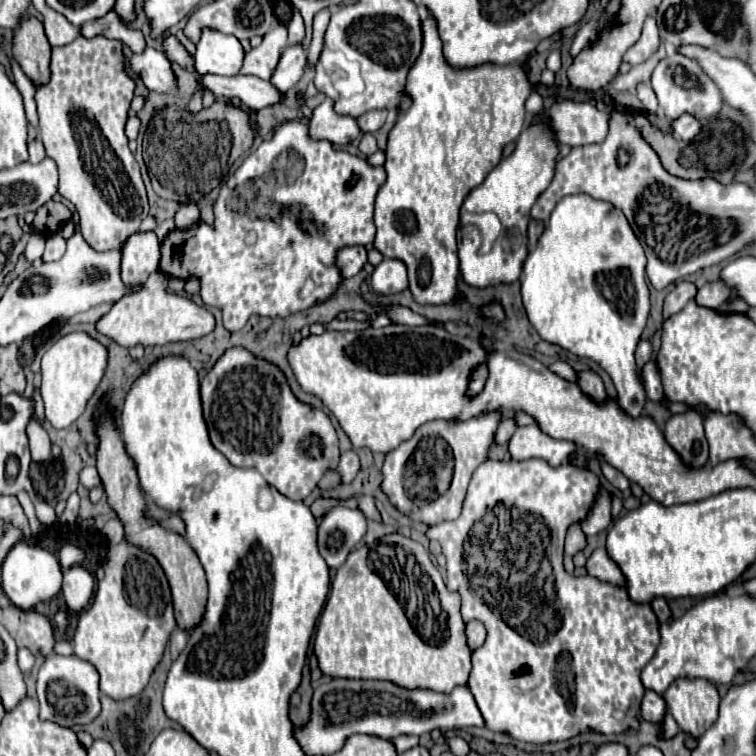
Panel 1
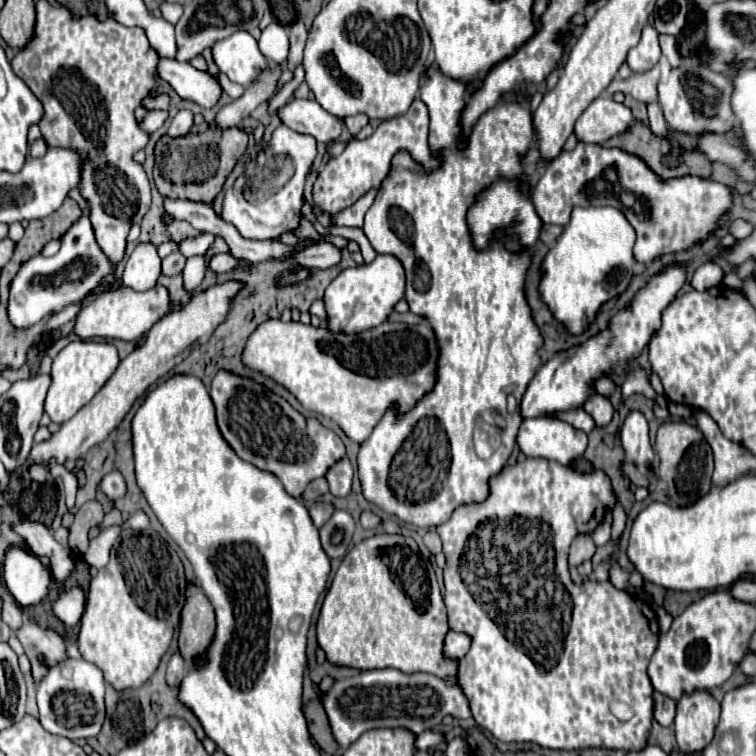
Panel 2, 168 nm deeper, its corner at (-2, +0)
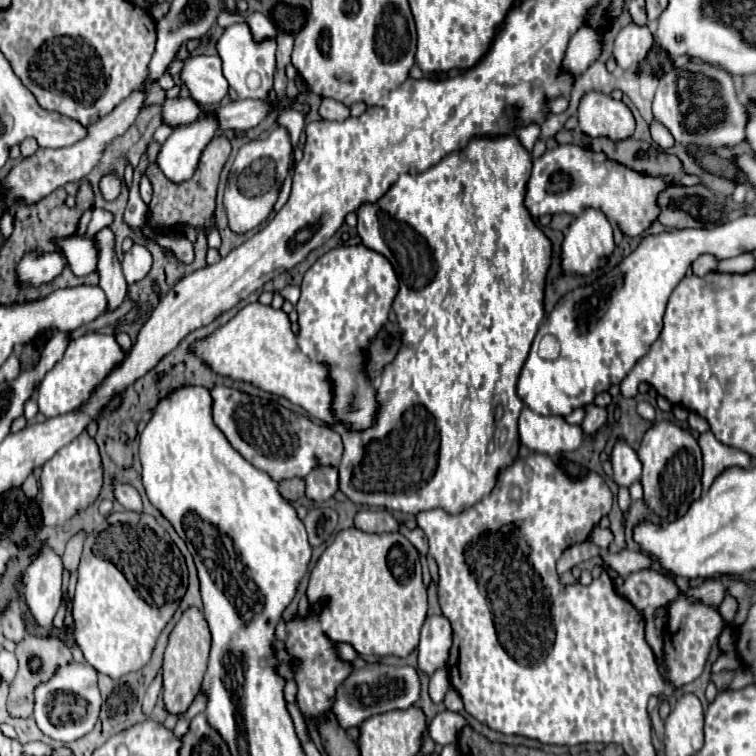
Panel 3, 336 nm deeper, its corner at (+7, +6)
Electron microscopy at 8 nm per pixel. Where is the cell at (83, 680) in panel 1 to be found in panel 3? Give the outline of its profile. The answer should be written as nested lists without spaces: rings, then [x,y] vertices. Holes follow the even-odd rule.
[[[74,662],[74,664],[68,664],[66,668],[60,668],[54,674],[54,680],[48,680],[46,684],[40,684],[36,688],[34,720],[46,736],[68,744],[86,736],[94,728],[100,714],[100,706],[102,706],[96,676],[98,672],[90,664]]]

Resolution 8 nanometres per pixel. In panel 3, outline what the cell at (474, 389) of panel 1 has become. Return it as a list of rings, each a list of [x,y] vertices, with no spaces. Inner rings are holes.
[[[510,136],[474,138],[460,154],[446,156],[434,168],[418,176],[416,182],[396,182],[384,198],[380,198],[374,204],[364,204],[358,210],[358,234],[364,246],[384,254],[394,266],[400,280],[400,292],[394,298],[394,312],[402,334],[402,348],[398,350],[396,358],[384,368],[380,376],[380,386],[378,386],[380,410],[376,416],[376,426],[364,432],[334,426],[344,440],[344,456],[338,466],[338,486],[340,486],[340,492],[344,492],[354,504],[382,506],[382,508],[398,510],[406,514],[418,514],[430,508],[442,508],[450,514],[458,514],[474,506],[478,500],[486,498],[492,492],[500,470],[512,466],[512,462],[516,460],[518,448],[520,448],[518,416],[522,410],[522,400],[516,394],[516,382],[518,382],[522,364],[526,362],[526,356],[530,352],[530,344],[544,318],[544,286],[546,286],[546,272],[552,262],[552,242],[534,224],[528,208],[524,206],[530,168],[532,168],[532,158],[526,152],[526,148],[518,142],[518,138],[510,138]],[[498,406],[504,408],[504,414],[500,420],[496,420]]]

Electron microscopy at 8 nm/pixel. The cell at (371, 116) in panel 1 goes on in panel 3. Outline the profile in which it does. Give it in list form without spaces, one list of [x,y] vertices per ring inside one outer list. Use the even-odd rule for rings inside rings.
[[[324,98],[320,108],[318,108],[318,114],[324,120],[346,120],[346,116],[350,116],[350,110],[342,102],[338,102],[338,100]]]

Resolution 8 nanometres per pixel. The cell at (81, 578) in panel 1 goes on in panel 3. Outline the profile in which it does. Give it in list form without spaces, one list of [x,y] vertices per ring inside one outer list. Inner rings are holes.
[[[44,548],[26,570],[26,604],[34,620],[48,628],[62,602],[62,560]]]

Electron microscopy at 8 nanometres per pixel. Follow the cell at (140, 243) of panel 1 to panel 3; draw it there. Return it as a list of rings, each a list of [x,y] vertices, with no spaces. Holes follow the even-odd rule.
[[[134,244],[124,254],[122,270],[124,270],[124,276],[126,276],[128,284],[134,284],[134,282],[140,282],[142,278],[146,278],[146,274],[150,272],[150,268],[152,268],[152,256],[150,256],[150,252],[148,252],[146,246]]]

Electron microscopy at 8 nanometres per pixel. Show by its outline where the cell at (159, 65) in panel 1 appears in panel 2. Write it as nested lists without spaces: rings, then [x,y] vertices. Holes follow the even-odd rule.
[[[159,58],[157,76],[181,98],[191,100],[203,108],[211,108],[221,96],[219,82],[211,74],[199,74],[199,70],[195,70],[189,62]]]

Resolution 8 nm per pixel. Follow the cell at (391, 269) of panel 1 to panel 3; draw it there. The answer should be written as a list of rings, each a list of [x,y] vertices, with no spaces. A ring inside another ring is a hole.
[[[364,244],[328,250],[306,270],[300,286],[300,300],[296,304],[298,350],[312,362],[332,366],[332,414],[338,424],[352,430],[366,430],[376,422],[376,388],[364,364],[368,360],[370,340],[388,322],[396,294],[398,278],[392,264]],[[358,334],[362,334],[362,344]]]

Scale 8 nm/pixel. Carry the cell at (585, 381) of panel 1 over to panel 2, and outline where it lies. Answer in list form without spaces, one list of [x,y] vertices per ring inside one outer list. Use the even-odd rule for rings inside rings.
[[[591,394],[585,404],[583,404],[583,410],[587,414],[593,416],[593,420],[599,424],[599,426],[605,426],[611,422],[611,416],[613,416],[613,406],[609,402],[607,396],[601,396],[601,394]]]

